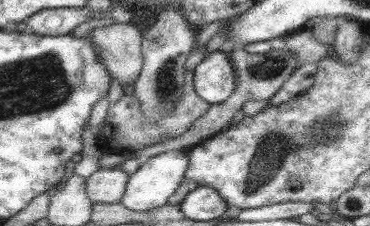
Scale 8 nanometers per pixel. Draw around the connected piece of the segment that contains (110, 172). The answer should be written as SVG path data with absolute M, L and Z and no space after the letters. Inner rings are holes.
M119 166L96 170L84 181L88 200L91 204L118 203L128 177Z

